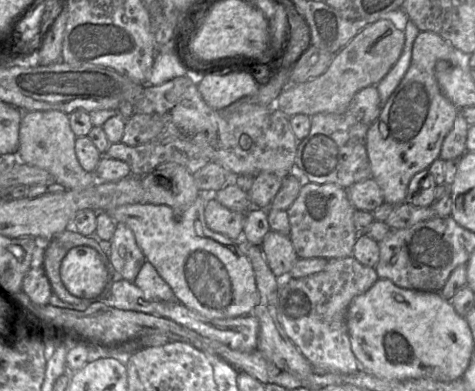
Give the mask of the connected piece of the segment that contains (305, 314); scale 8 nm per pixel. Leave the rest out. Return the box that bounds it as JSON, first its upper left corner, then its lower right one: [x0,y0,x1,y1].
[278,255,378,374]

